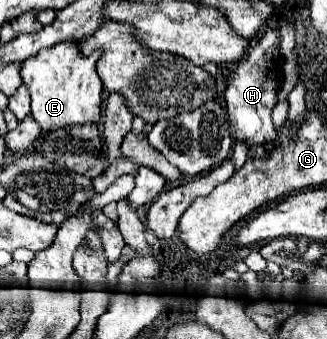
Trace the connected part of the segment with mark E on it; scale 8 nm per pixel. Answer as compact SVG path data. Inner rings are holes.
M62 42L24 62L22 78L32 98L32 118L40 124L42 134L100 122L102 82L94 68L98 56L98 52L92 56L82 56L76 42Z

